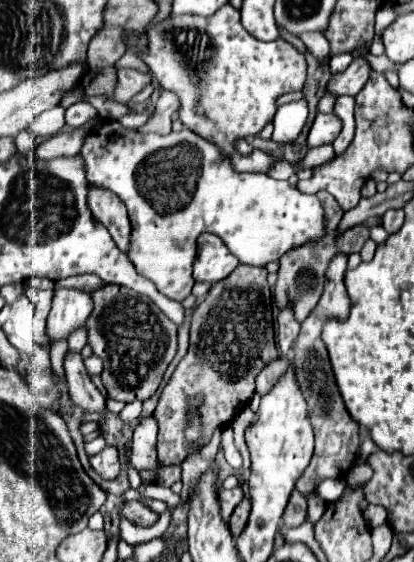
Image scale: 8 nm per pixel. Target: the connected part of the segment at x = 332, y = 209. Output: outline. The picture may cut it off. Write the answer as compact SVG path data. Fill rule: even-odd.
M320 191L318 193L324 193L323 196L326 196L322 200L322 206L324 206L324 218L328 222L328 234L324 234L318 242L310 242L310 244L304 244L300 248L286 252L286 256L282 256L282 260L280 260L280 270L278 270L278 284L276 284L278 296L274 296L276 304L286 306L288 302L292 302L294 304L294 316L296 316L298 322L302 322L312 312L316 302L320 300L320 294L322 294L322 288L324 288L324 270L326 270L326 264L330 262L330 256L334 256L334 252L342 252L342 254L360 252L362 244L368 240L368 228L374 226L374 224L380 224L380 218L370 218L368 222L344 232L338 240L334 240L336 226L342 218L344 210L338 208L336 200L328 192Z

